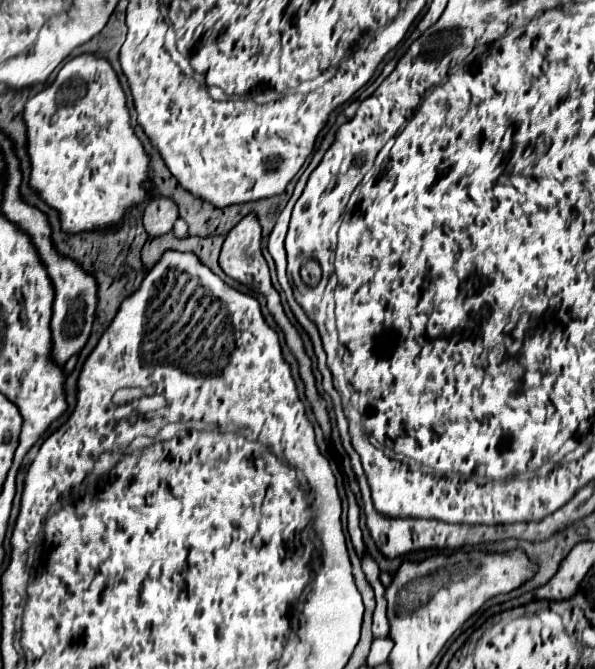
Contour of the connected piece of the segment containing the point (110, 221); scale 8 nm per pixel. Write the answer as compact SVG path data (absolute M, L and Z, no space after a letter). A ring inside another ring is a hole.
M80 54L68 60L56 80L26 102L24 122L28 128L28 154L32 162L30 186L60 212L62 230L104 230L120 222L126 208L146 200L140 184L148 180L148 156L130 126L124 90L106 58Z

